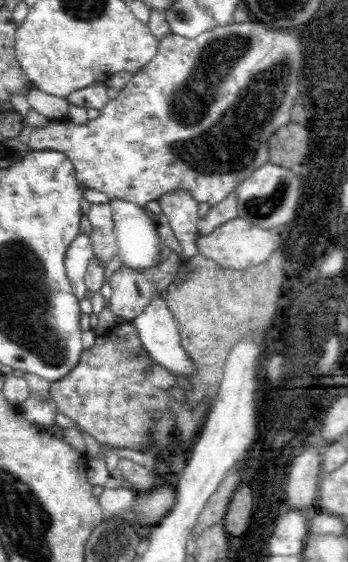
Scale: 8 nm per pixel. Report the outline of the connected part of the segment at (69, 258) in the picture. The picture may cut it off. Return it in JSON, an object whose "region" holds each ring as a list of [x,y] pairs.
{"region":[[[79,233],[69,245],[64,261],[68,281],[75,298],[79,301],[85,299],[85,292],[88,290],[85,286],[84,276],[89,259],[93,257],[94,250],[92,249],[90,237]]]}

